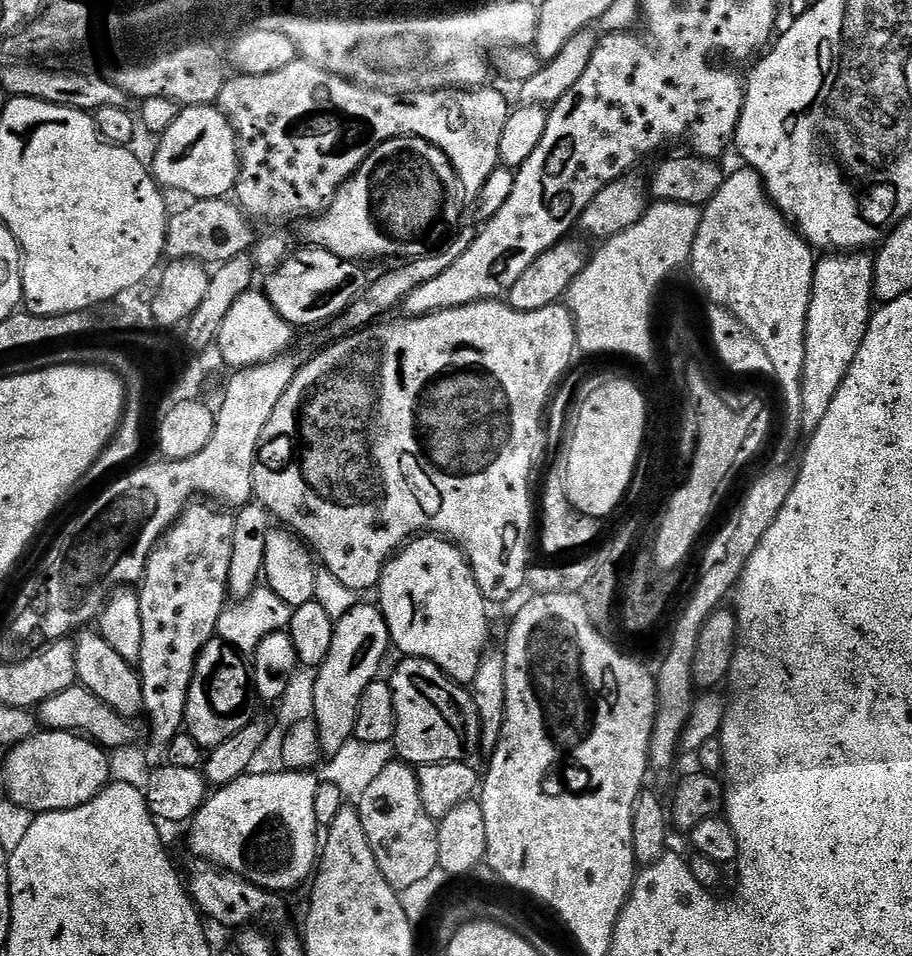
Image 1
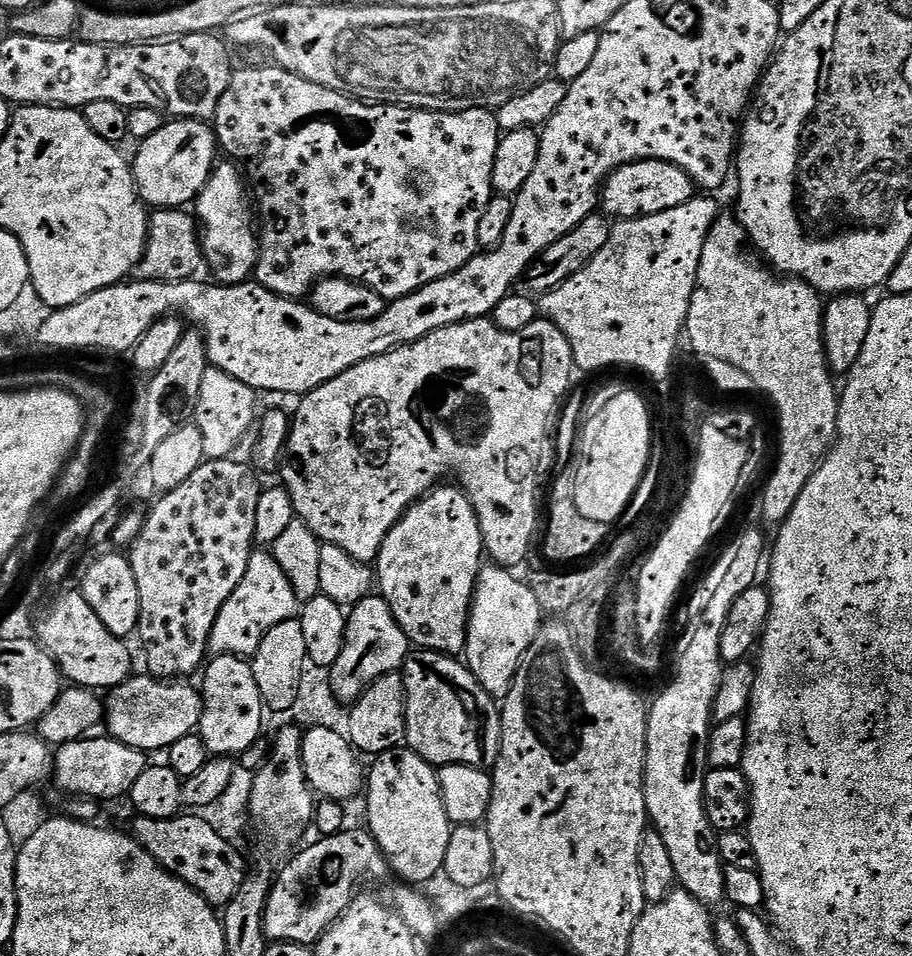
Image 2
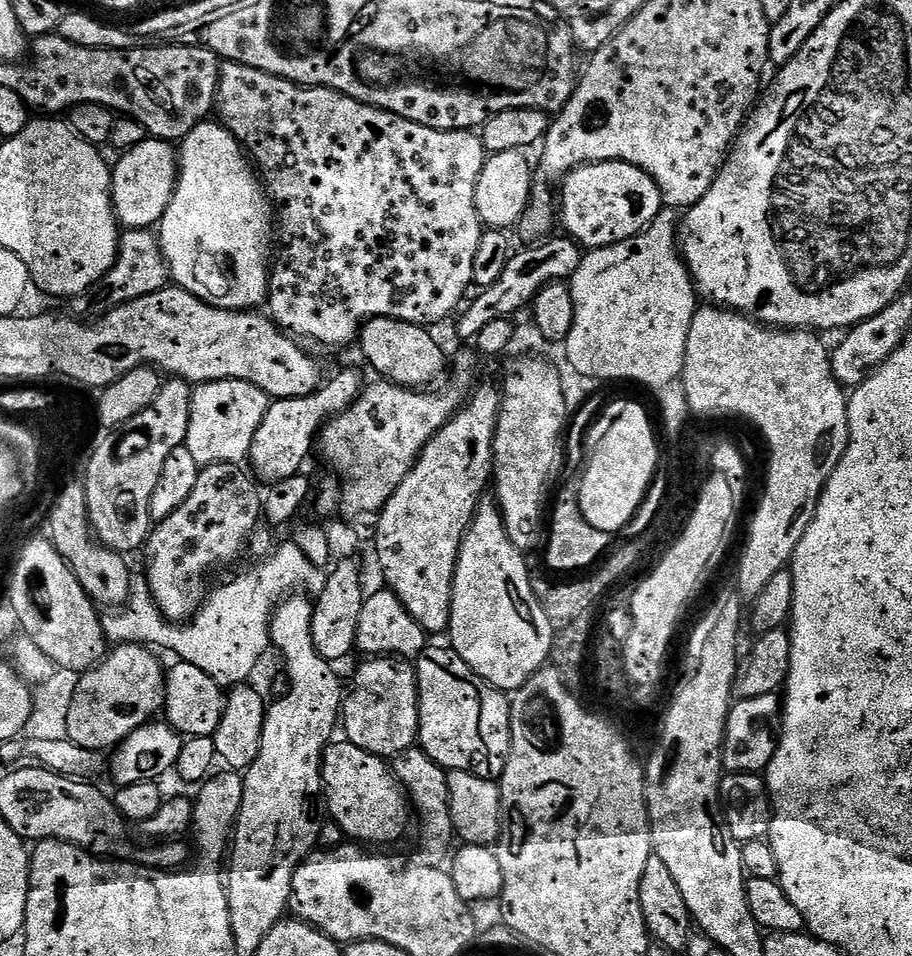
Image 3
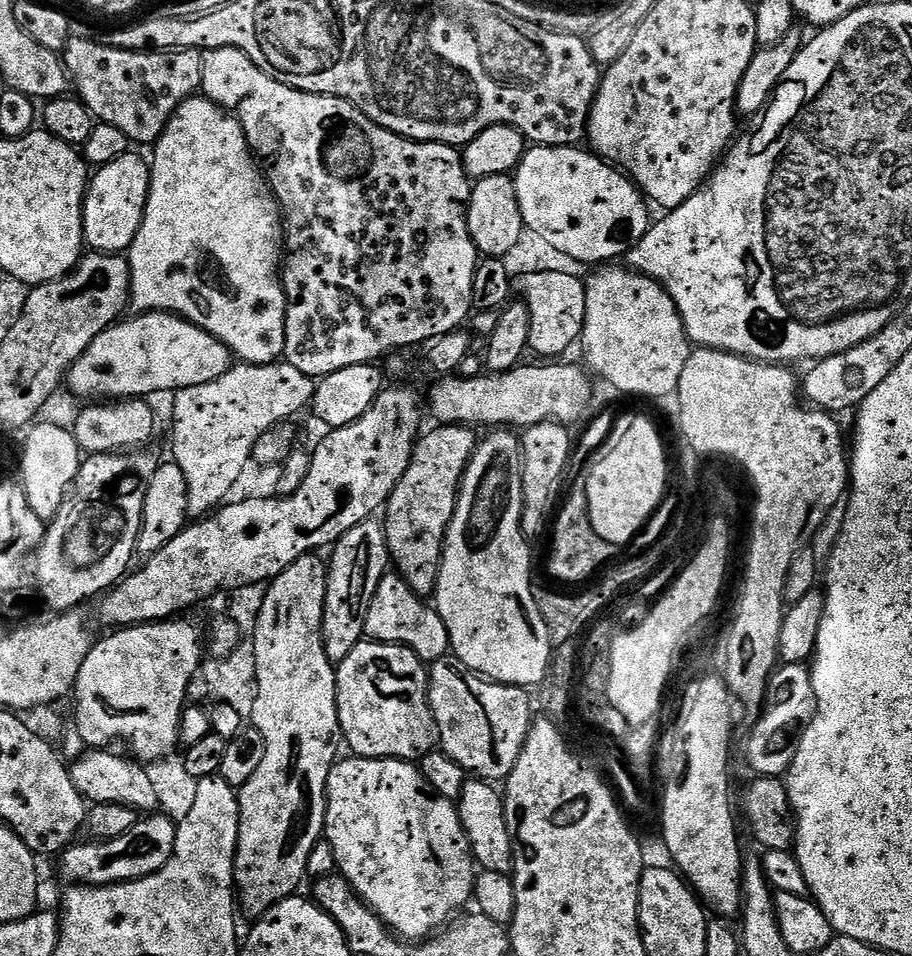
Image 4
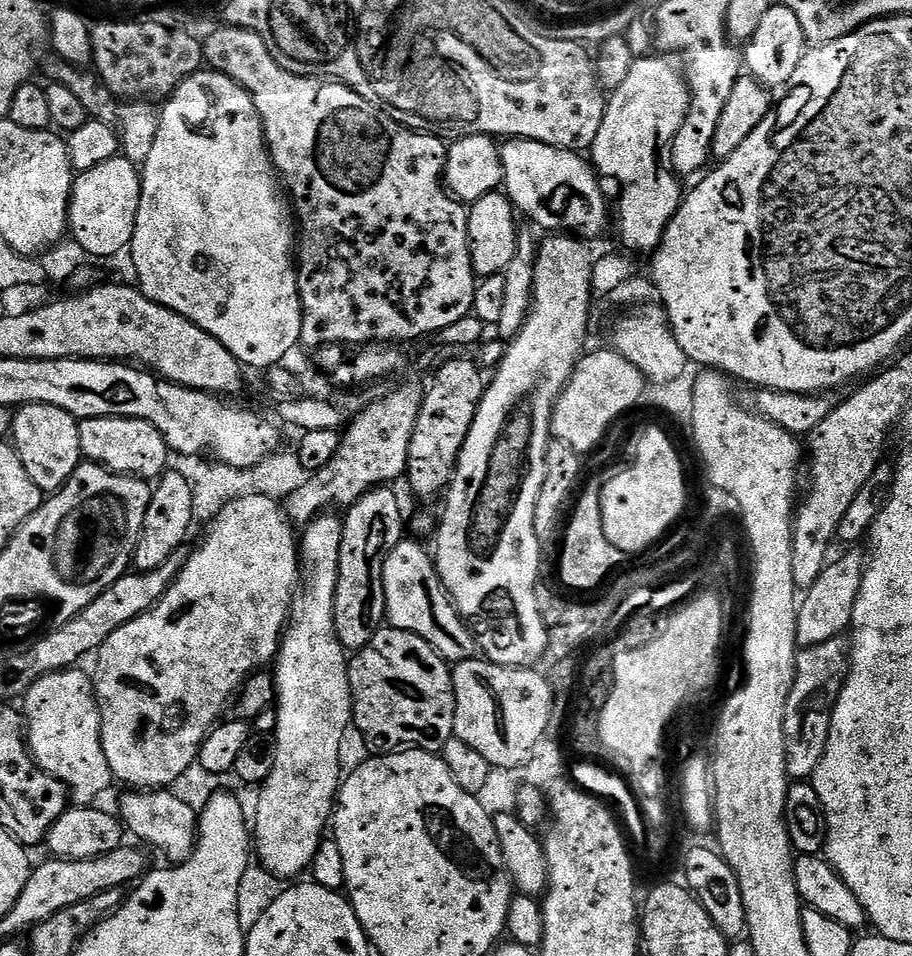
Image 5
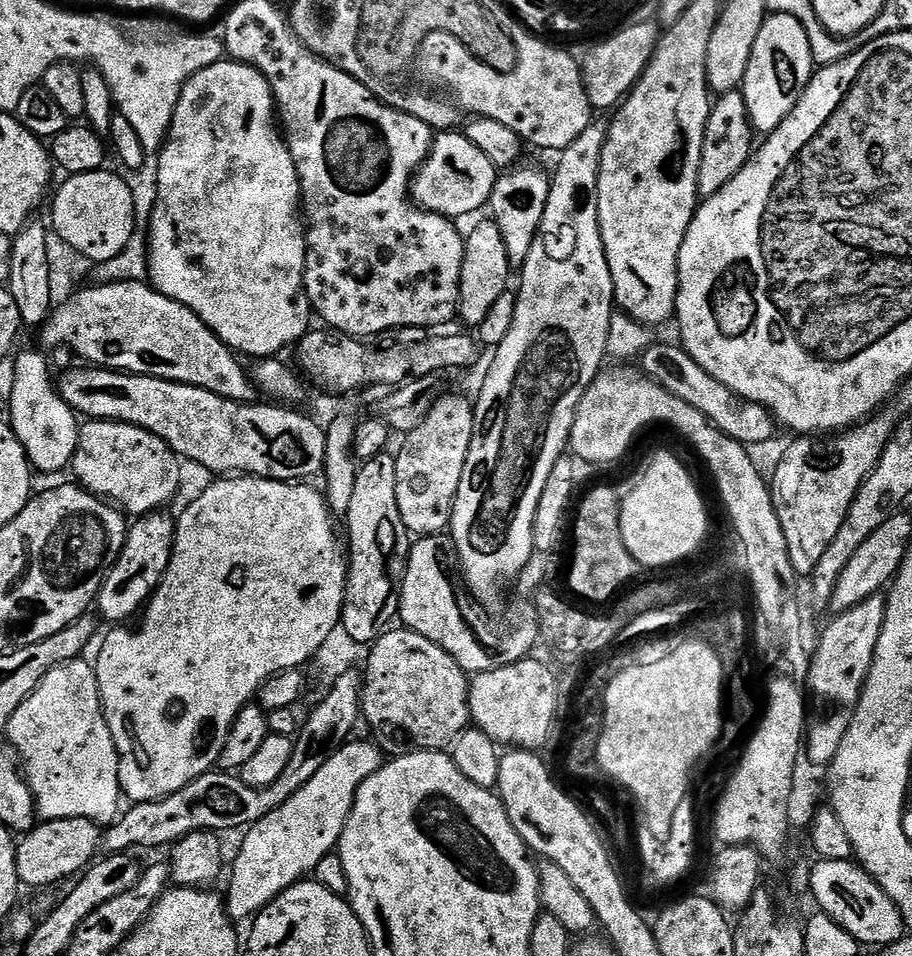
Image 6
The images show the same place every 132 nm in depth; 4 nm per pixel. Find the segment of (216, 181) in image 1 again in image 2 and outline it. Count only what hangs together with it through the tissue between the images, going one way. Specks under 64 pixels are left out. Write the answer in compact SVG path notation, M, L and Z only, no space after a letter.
M169 119L162 126L162 130L158 130L158 134L150 134L150 138L139 141L137 148L140 149L136 152L136 161L133 159L130 164L132 177L136 179L136 191L140 193L141 200L153 209L183 209L191 205L200 195L200 191L208 185L212 170L218 163L216 133L213 125L203 120Z

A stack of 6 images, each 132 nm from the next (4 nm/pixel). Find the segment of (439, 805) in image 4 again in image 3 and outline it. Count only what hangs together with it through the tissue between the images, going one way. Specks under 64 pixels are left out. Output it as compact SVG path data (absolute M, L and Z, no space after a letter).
M347 742L329 743L324 749L322 792L328 796L327 815L342 829L349 841L364 846L392 844L404 836L410 816L410 800L396 779L389 761Z

